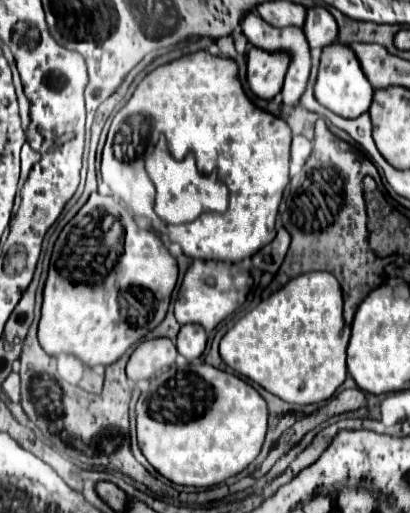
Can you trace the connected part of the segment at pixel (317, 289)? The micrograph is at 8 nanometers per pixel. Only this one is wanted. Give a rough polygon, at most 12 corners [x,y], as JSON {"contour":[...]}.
{"contour":[[328,271],[290,279],[220,341],[294,405],[346,379],[350,325]]}

